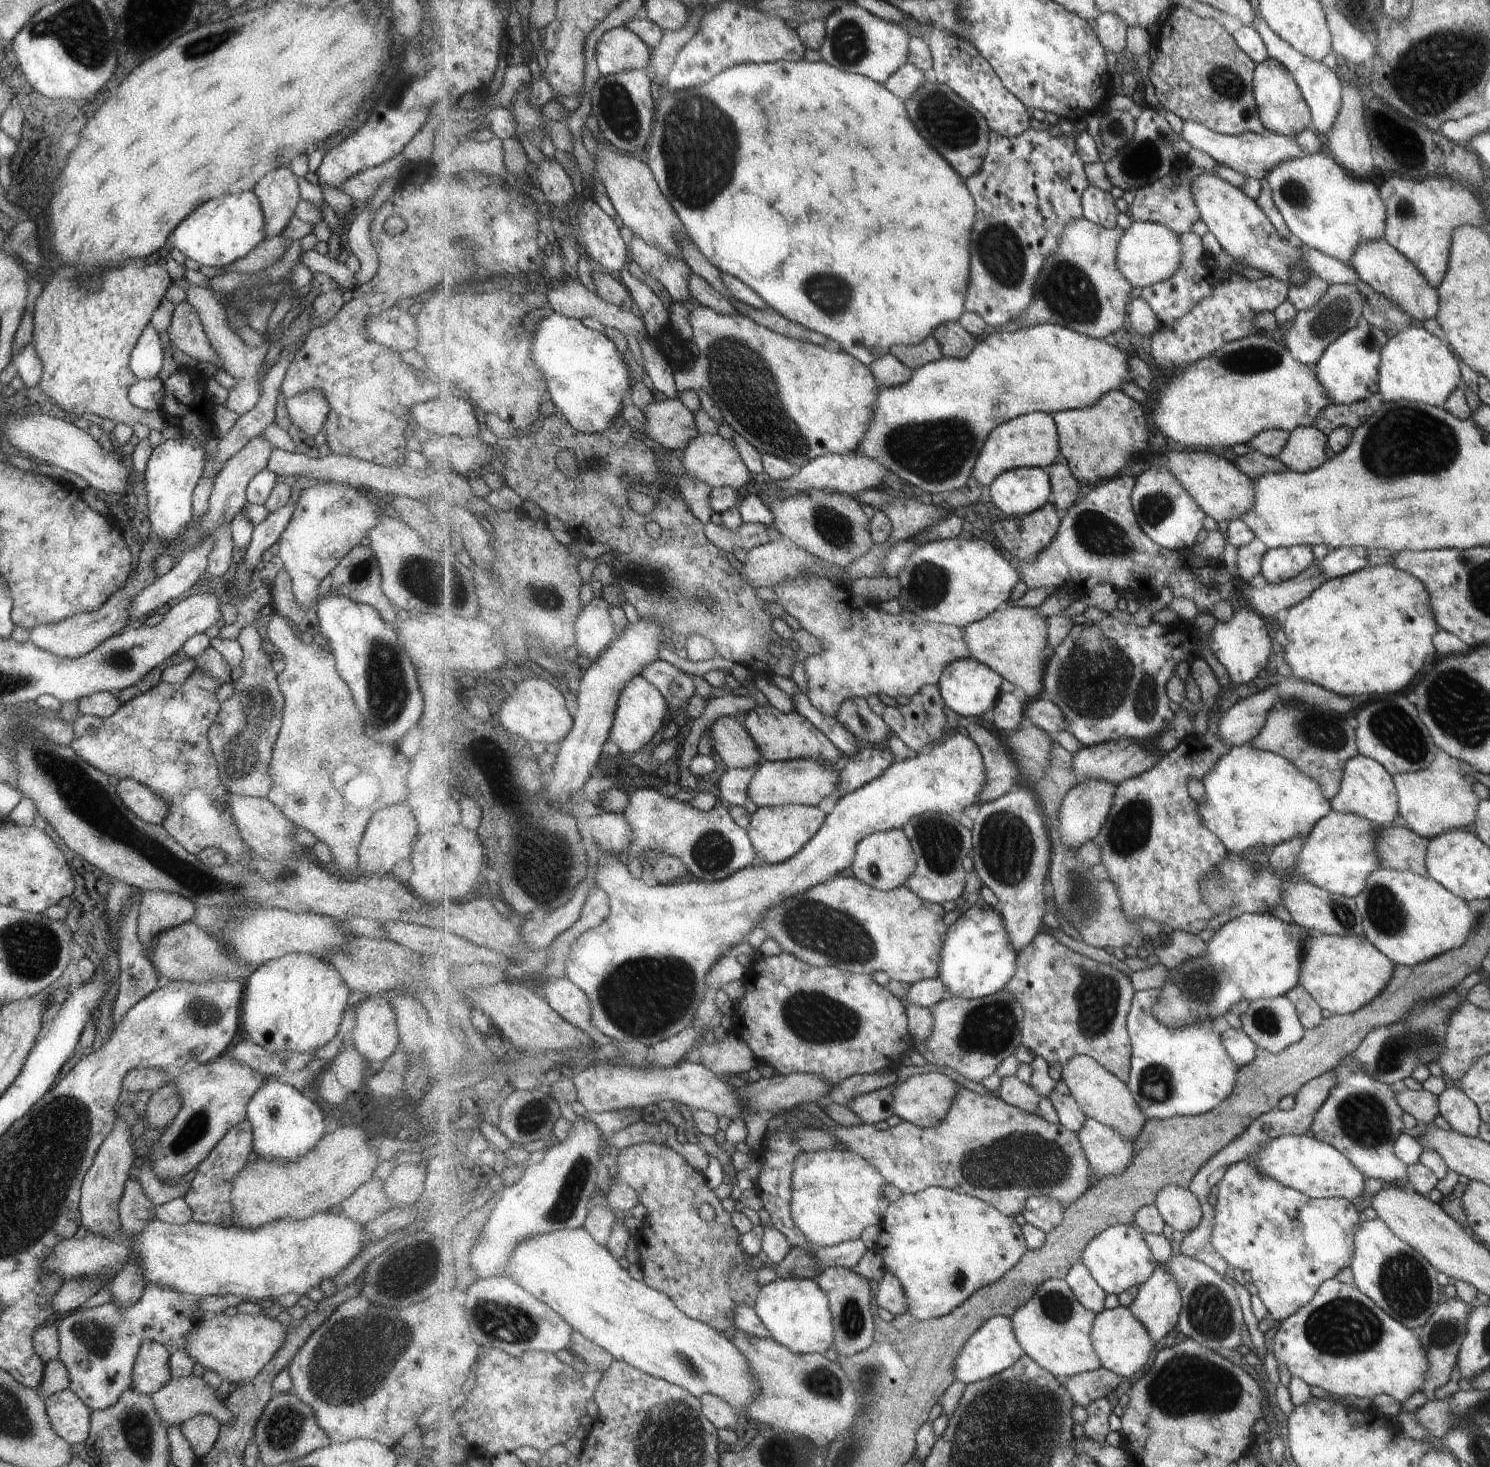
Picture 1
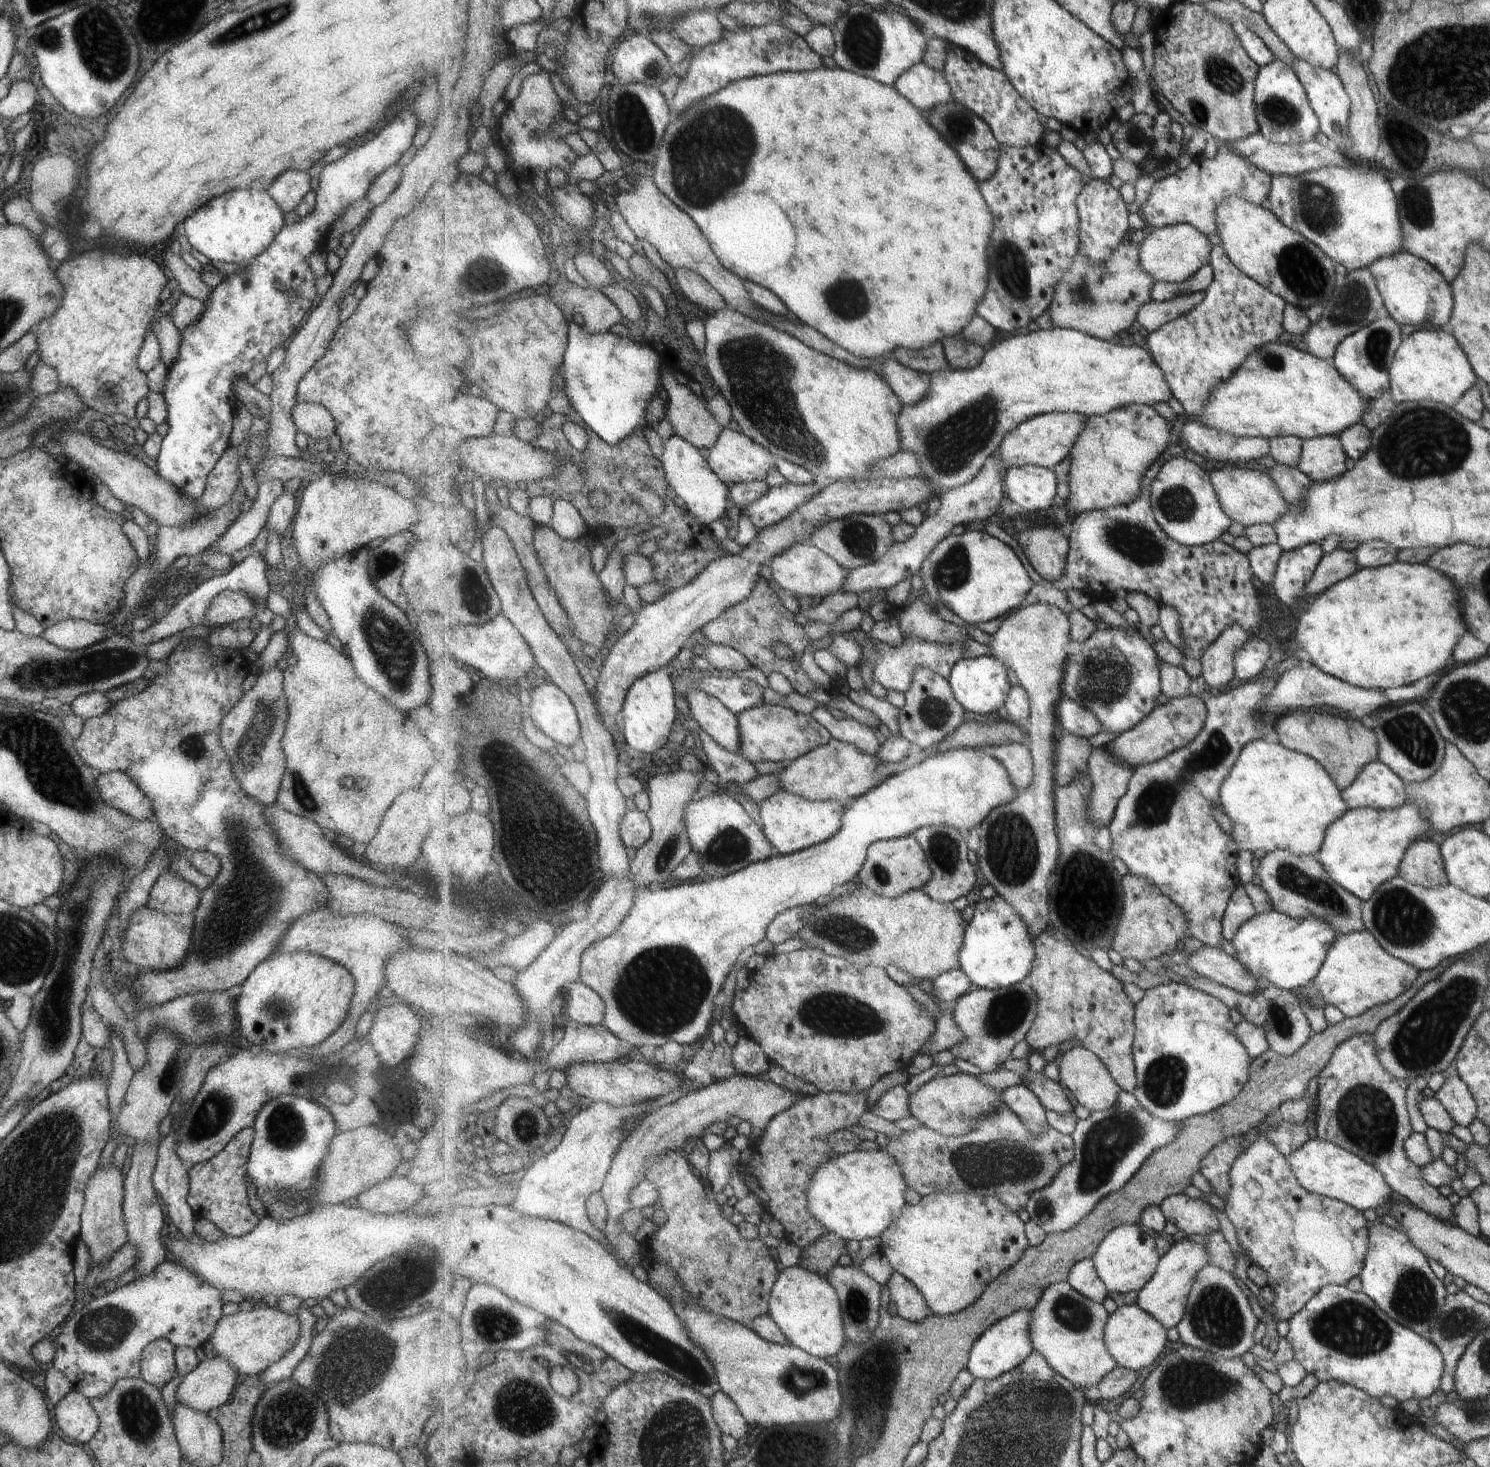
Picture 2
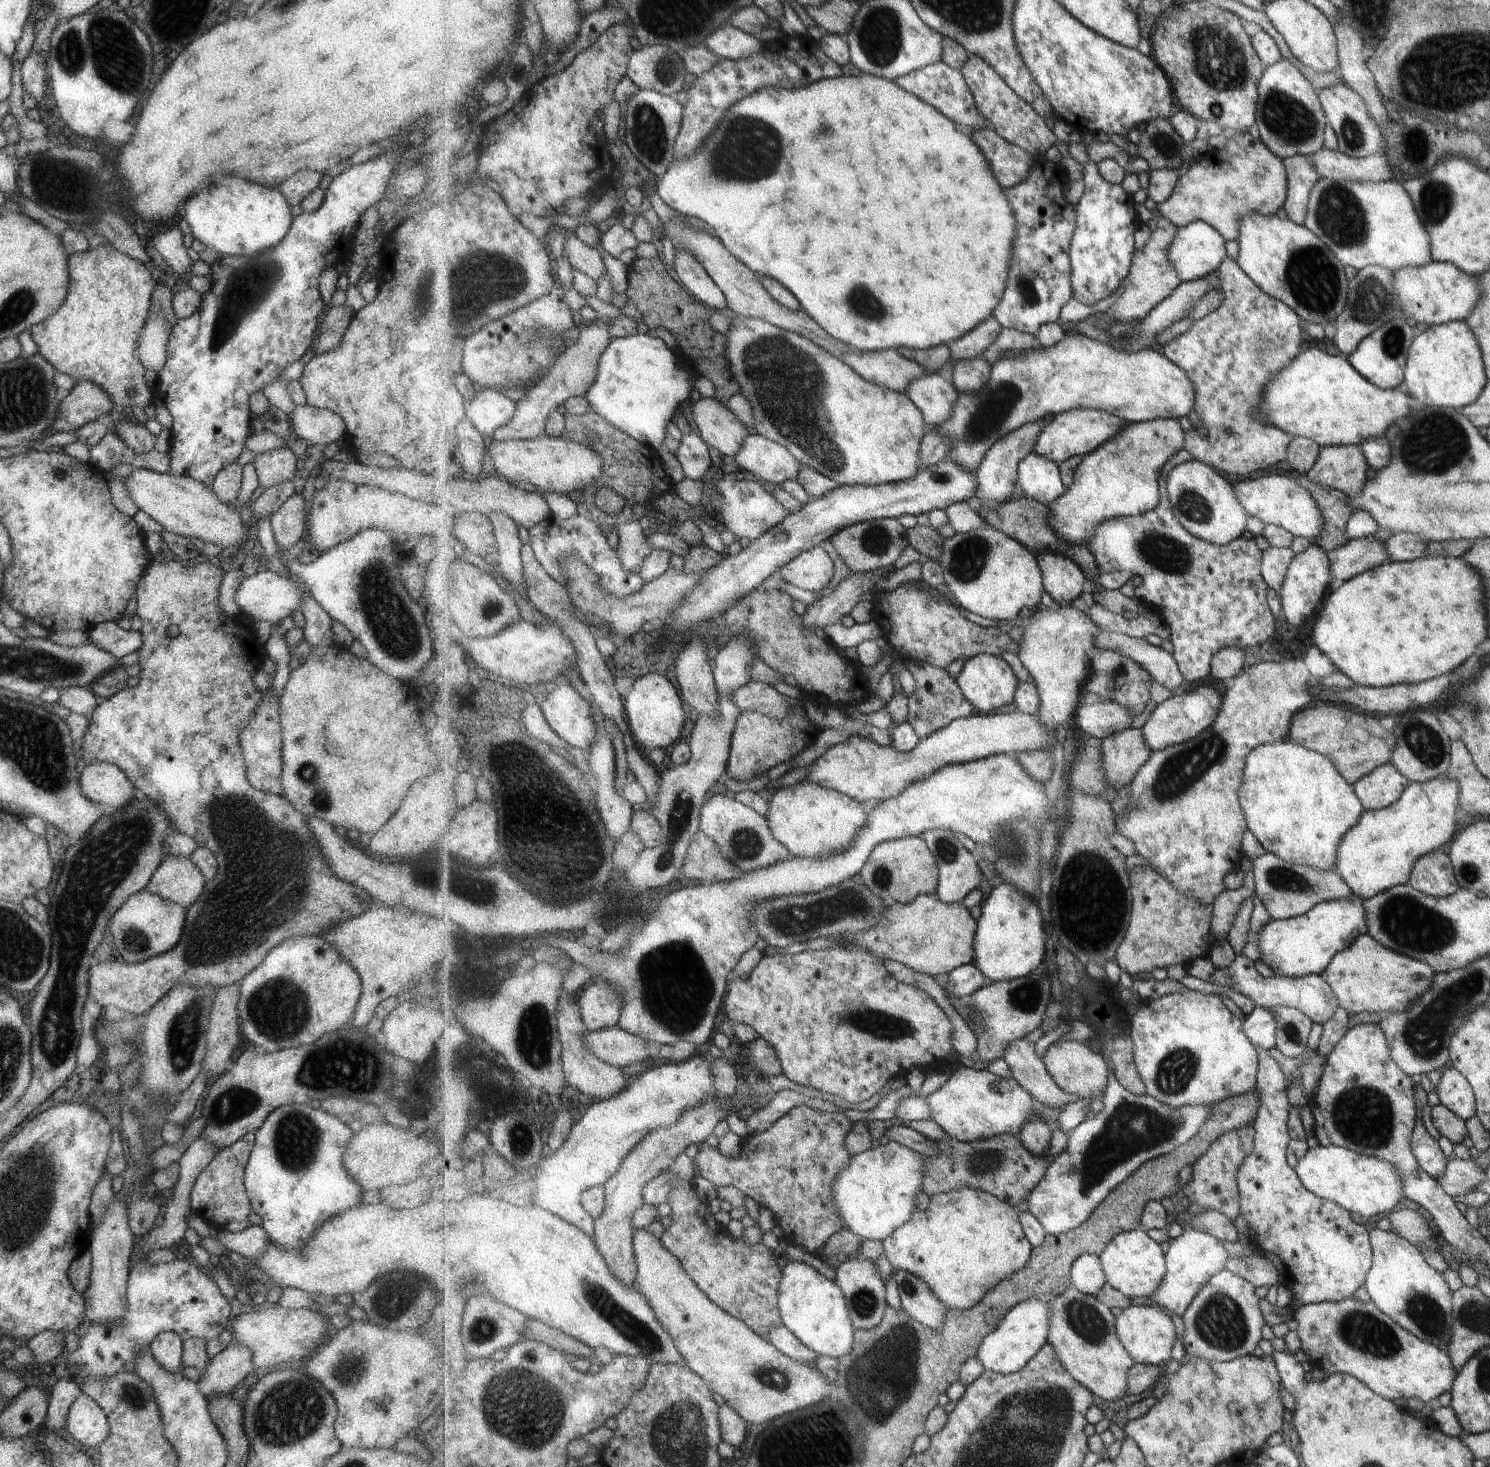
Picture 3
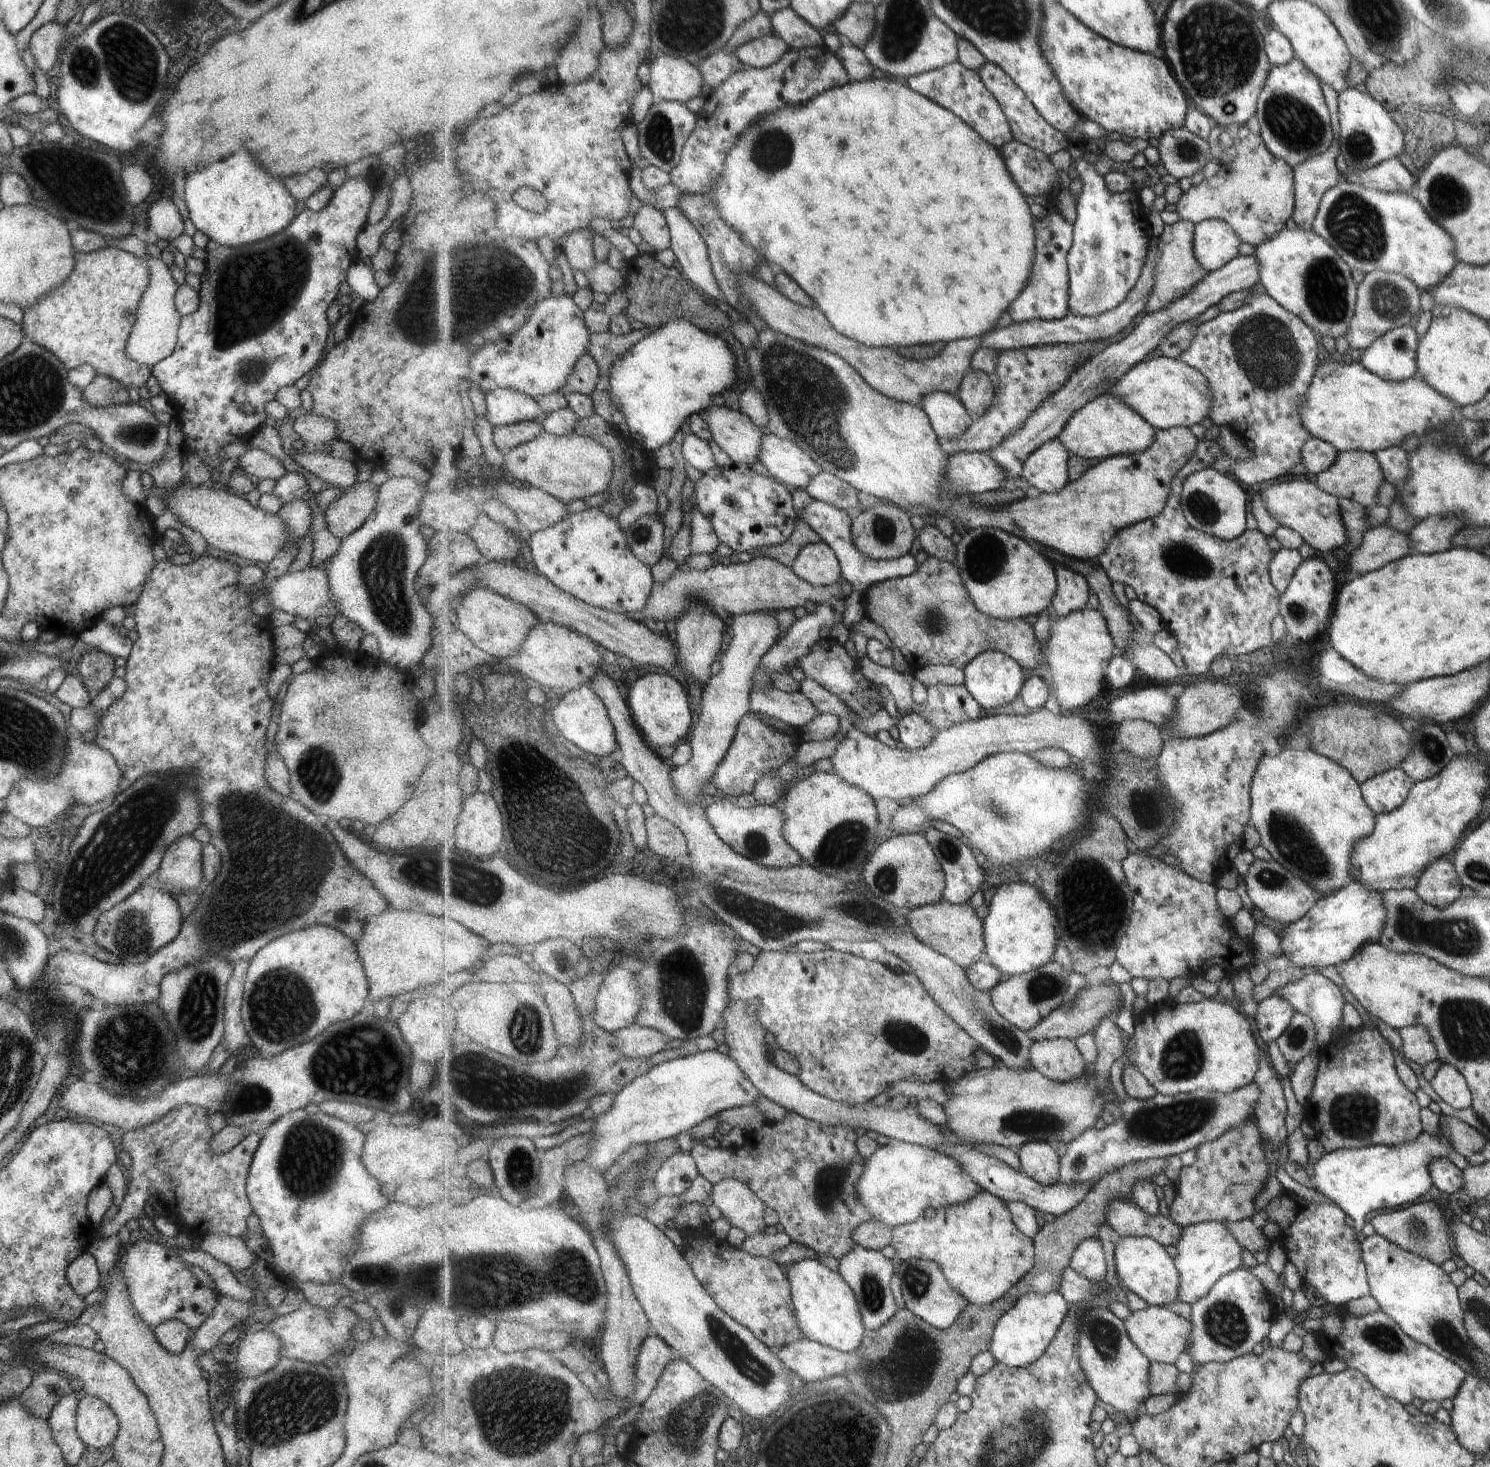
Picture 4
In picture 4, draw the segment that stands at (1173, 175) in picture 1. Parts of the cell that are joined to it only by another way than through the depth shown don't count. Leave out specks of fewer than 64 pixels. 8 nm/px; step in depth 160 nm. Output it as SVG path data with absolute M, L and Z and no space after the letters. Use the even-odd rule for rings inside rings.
M1239 125L1232 146L1236 152L1234 160L1229 165L1222 165L1213 177L1205 179L1198 185L1191 186L1188 191L1183 192L1175 204L1176 211L1183 221L1191 221L1196 225L1209 219L1224 220L1231 225L1231 230L1240 242L1256 247L1285 228L1285 222L1292 216L1294 203L1292 167L1271 156L1261 137L1251 133L1245 125Z

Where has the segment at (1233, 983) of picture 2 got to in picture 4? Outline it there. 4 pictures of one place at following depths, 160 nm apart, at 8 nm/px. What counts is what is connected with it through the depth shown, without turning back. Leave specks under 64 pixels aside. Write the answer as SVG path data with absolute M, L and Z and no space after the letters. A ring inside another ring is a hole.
M1306 970L1302 979L1295 983L1286 983L1283 987L1277 989L1273 995L1280 996L1280 999L1286 1000L1294 1011L1311 1019L1316 1030L1314 1044L1317 1048L1321 1048L1333 1040L1333 1032L1341 1026L1344 1000L1338 986L1331 983L1327 977L1316 971Z

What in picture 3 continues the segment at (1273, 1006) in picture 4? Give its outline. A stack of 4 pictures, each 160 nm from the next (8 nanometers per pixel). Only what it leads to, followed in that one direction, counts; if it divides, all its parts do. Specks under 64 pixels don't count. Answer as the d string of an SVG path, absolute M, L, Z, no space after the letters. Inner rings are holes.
M1253 1006L1243 1019L1243 1028L1251 1044L1269 1050L1274 1046L1276 1018L1267 1007Z

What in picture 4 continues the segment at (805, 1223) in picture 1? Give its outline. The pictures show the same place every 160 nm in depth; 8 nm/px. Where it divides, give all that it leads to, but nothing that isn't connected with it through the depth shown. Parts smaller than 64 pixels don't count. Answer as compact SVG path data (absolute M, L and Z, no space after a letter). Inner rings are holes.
M891 1140L881 1145L867 1160L865 1172L858 1184L861 1202L874 1219L893 1228L919 1220L929 1206L937 1210L964 1205L984 1191L954 1158L921 1145Z

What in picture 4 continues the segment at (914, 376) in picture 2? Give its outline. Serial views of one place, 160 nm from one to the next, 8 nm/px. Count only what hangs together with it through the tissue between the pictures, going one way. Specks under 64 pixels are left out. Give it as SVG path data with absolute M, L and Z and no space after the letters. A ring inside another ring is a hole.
M945 393L929 395L922 406L940 437L962 437L975 419L959 398Z

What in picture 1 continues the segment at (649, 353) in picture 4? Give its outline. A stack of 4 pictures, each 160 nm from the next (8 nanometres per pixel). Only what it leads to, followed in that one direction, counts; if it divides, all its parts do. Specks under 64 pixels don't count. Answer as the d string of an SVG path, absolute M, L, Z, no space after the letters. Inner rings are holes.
M553 313L543 321L535 342L532 346L532 357L536 367L542 372L556 411L565 414L568 421L581 432L607 432L613 420L619 418L623 410L623 394L630 392L634 369L629 369L625 359L621 358L620 350L614 340L605 333L585 327L581 319L566 317Z

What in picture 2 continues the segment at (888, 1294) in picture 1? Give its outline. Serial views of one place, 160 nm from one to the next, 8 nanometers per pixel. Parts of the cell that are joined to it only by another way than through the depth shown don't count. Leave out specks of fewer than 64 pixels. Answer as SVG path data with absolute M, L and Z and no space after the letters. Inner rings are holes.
M895 1272L888 1287L891 1300L897 1306L897 1314L904 1319L923 1322L934 1314L923 1293L903 1274Z

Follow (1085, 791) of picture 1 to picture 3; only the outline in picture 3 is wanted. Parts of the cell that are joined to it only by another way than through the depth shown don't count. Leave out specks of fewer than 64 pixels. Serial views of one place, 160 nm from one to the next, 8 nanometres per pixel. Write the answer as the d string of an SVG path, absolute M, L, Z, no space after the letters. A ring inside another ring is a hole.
M1143 727L1110 734L1102 741L1106 773L1116 790L1131 784L1153 754Z

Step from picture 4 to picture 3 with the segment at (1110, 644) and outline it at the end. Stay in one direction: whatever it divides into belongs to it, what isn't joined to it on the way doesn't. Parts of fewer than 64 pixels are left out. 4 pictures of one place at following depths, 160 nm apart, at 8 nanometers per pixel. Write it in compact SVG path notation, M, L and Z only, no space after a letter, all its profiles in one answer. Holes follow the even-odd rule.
M1071 606L1045 607L1025 615L1023 641L1016 653L1037 685L1042 704L1040 719L1048 727L1068 726L1067 720L1077 714L1079 700L1090 678L1089 652L1096 646L1098 624L1080 608Z

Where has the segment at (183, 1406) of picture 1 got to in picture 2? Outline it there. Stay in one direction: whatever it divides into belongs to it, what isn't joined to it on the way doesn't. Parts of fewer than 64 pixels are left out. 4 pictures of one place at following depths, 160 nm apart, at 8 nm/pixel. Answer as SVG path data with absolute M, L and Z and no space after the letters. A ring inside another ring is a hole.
M217 1355L199 1361L184 1374L174 1397L177 1403L206 1413L229 1399L237 1377L228 1360Z

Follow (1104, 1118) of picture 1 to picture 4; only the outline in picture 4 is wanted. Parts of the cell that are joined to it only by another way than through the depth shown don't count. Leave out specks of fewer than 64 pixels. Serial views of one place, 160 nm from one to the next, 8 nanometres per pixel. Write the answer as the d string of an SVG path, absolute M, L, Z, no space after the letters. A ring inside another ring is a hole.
M1071 1039L1035 1041L1030 1050L1030 1063L1052 1081L1059 1082L1078 1079L1091 1067Z

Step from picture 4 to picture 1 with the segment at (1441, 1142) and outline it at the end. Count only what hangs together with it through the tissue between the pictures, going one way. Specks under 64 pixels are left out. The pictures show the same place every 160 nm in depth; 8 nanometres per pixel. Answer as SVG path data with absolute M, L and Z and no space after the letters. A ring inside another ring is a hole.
M1310 1135L1279 1137L1257 1149L1246 1161L1253 1163L1260 1175L1271 1177L1287 1188L1295 1189L1310 1199L1339 1197L1362 1207L1361 1199L1365 1177L1342 1154L1323 1141Z

